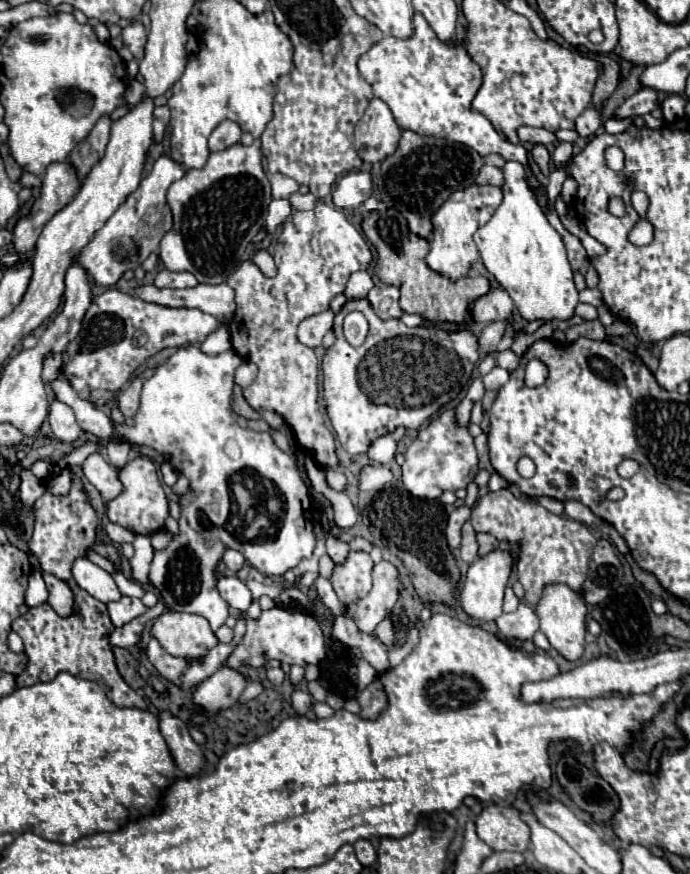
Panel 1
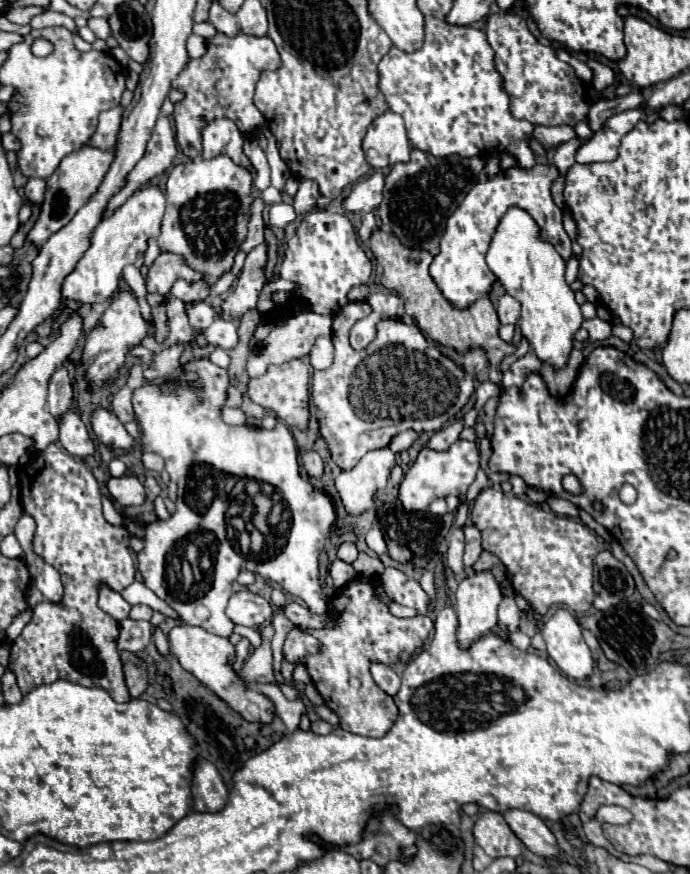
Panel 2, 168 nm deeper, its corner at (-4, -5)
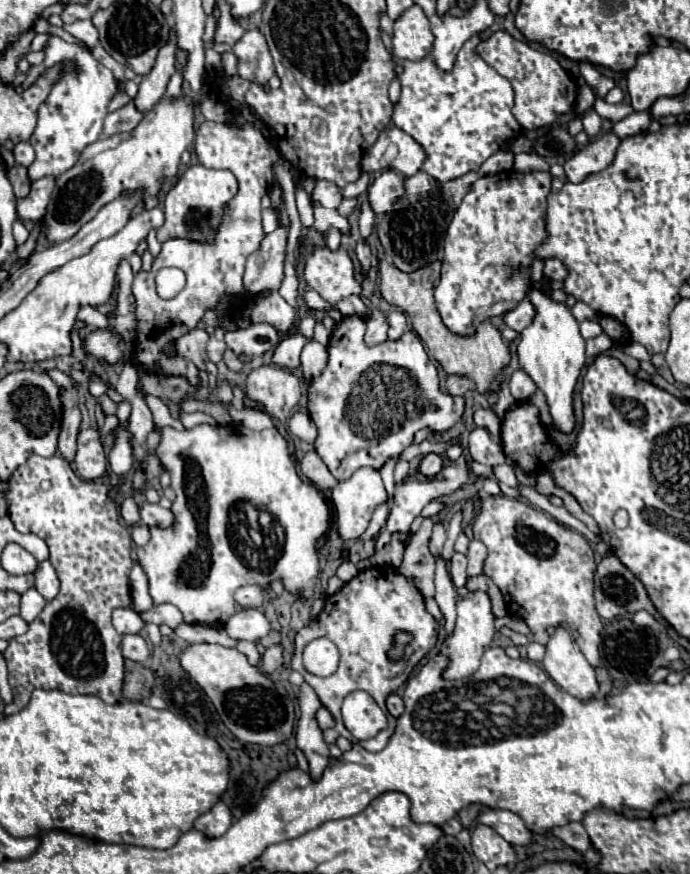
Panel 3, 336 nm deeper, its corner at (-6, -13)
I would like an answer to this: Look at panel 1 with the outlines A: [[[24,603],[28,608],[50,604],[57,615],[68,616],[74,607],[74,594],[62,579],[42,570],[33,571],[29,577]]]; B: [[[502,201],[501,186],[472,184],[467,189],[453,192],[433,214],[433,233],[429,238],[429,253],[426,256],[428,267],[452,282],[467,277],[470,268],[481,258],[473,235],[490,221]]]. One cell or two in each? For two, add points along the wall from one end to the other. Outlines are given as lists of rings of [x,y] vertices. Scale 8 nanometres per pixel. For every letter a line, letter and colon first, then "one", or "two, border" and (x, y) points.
A: two, border (42, 571), (40, 573), (47, 591), (47, 603)
B: one

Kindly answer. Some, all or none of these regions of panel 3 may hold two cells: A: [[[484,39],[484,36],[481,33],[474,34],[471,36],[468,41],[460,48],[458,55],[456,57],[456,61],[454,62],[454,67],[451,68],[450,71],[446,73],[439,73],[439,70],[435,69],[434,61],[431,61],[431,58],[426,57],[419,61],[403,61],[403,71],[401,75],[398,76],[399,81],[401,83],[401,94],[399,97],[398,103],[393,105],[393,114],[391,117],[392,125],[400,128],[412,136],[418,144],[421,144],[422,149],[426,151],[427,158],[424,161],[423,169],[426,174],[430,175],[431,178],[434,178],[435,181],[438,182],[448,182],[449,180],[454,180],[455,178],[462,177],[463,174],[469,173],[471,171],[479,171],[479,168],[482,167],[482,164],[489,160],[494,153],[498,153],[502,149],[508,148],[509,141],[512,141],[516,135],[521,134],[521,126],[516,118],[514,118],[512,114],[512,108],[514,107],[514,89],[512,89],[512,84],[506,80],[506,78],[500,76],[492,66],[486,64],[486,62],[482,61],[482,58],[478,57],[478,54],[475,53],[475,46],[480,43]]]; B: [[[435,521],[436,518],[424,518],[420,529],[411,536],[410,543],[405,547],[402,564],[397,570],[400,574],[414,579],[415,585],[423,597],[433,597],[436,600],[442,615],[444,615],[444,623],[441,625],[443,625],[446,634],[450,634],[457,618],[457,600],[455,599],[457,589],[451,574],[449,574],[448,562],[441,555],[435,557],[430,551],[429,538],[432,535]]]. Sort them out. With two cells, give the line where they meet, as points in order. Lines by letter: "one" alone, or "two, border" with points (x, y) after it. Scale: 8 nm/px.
A: one
B: two, border (435, 557), (433, 577), (433, 597)

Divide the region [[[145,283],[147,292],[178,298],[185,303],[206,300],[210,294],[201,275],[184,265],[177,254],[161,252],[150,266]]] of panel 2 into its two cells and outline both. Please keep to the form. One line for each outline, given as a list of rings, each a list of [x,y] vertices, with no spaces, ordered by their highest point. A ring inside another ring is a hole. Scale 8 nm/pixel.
[[[161,252],[148,270],[148,276],[145,280],[147,292],[167,297],[172,282],[179,279],[194,282],[200,280],[201,275],[196,273],[196,270],[184,265],[183,259],[177,257],[177,254]]]
[[[179,279],[172,282],[168,296],[171,298],[178,298],[181,302],[187,303],[206,300],[209,294],[209,286],[206,286],[201,279],[194,282],[187,282],[187,280]]]

